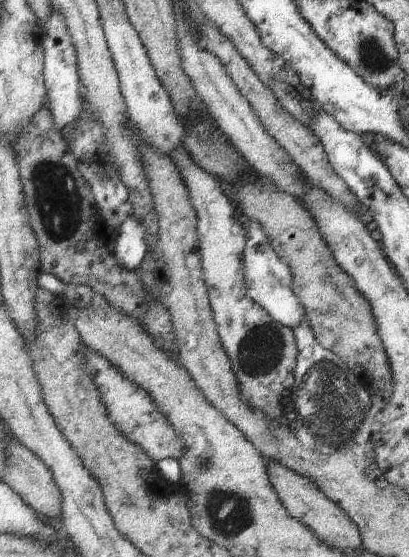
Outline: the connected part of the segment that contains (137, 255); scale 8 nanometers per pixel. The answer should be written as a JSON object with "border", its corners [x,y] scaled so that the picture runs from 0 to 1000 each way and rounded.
{"border":[[[318,388],[289,408],[281,433],[281,463],[286,474],[308,487],[340,490],[359,456],[355,408],[333,391]]]}

